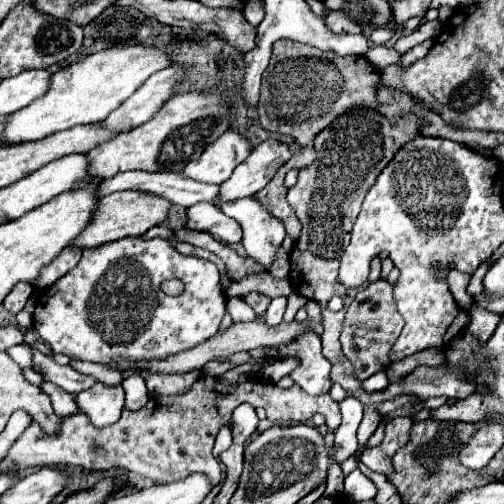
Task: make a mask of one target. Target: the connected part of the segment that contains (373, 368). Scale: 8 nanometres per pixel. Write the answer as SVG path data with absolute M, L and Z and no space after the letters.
M380 278L356 294L342 322L340 342L342 342L344 356L352 362L358 380L366 380L372 374L388 368L390 346L394 346L396 338L402 332L402 326L404 326L404 320L396 310L396 302L394 302L394 286L388 280Z

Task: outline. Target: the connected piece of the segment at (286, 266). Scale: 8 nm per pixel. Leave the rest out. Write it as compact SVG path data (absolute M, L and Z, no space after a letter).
M280 246L278 248L278 254L276 254L276 260L272 262L268 274L272 274L274 278L286 278L288 276L288 270L290 270L290 260L288 260L286 250Z

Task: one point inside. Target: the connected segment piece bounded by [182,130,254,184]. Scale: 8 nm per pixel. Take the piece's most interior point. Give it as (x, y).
(218, 161)

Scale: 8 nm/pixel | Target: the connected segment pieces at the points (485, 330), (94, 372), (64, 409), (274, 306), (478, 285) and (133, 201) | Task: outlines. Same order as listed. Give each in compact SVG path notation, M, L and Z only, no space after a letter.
M474 302L474 312L470 312L470 322L468 322L468 330L482 342L486 342L496 326L500 322L500 316L498 314L490 314L486 312L478 302Z
M71 358L70 366L81 374L93 376L97 381L101 381L110 386L120 385L124 380L120 371L106 365Z
M44 380L44 382L40 384L40 390L50 396L52 408L54 408L54 412L56 412L60 418L78 412L78 406L76 406L76 402L74 402L74 396L72 396L72 394L66 394L60 386L54 386L52 382L46 382L46 380Z
M286 296L274 298L274 300L270 302L270 306L268 306L266 316L262 318L262 322L264 322L266 326L276 326L276 324L280 324L280 322L282 322L282 314L284 314L284 310L286 310L286 304L288 304L288 298L286 298Z
M484 262L484 264L472 274L472 280L470 280L468 288L466 288L466 292L468 292L470 296L474 297L475 295L482 293L482 278L484 278L486 268L488 268L488 262Z
M136 190L114 192L110 196L104 196L98 202L94 218L90 220L86 230L72 244L82 246L82 248L94 248L94 246L100 246L100 244L106 244L112 240L120 240L126 236L142 236L146 230L150 230L152 226L158 226L166 220L170 206L172 204L166 198L154 196L148 192L136 192Z

